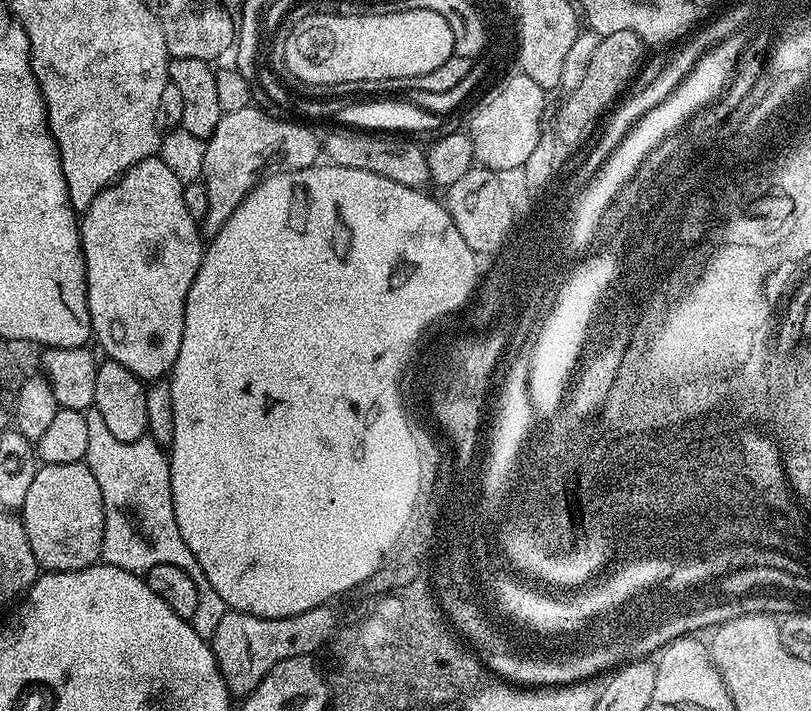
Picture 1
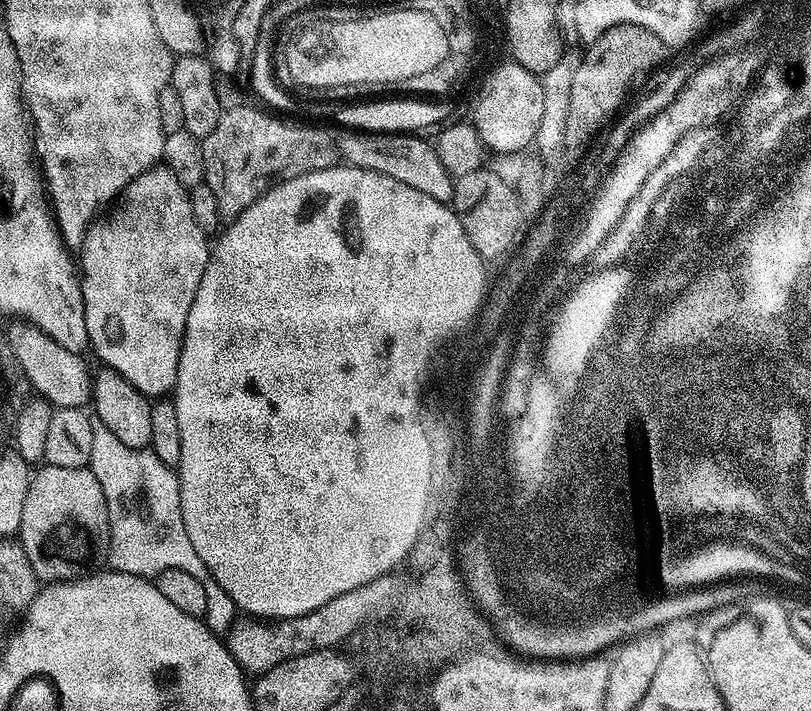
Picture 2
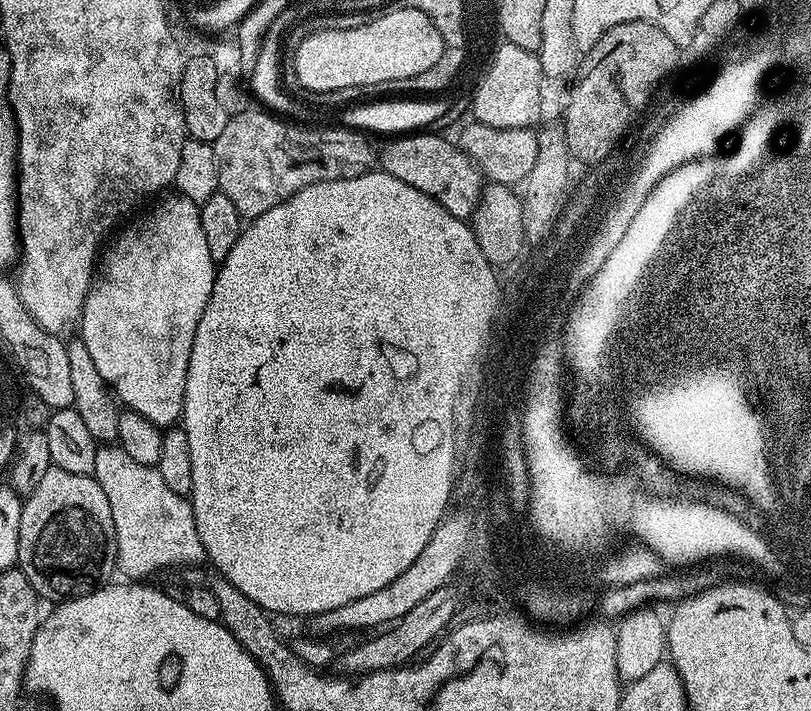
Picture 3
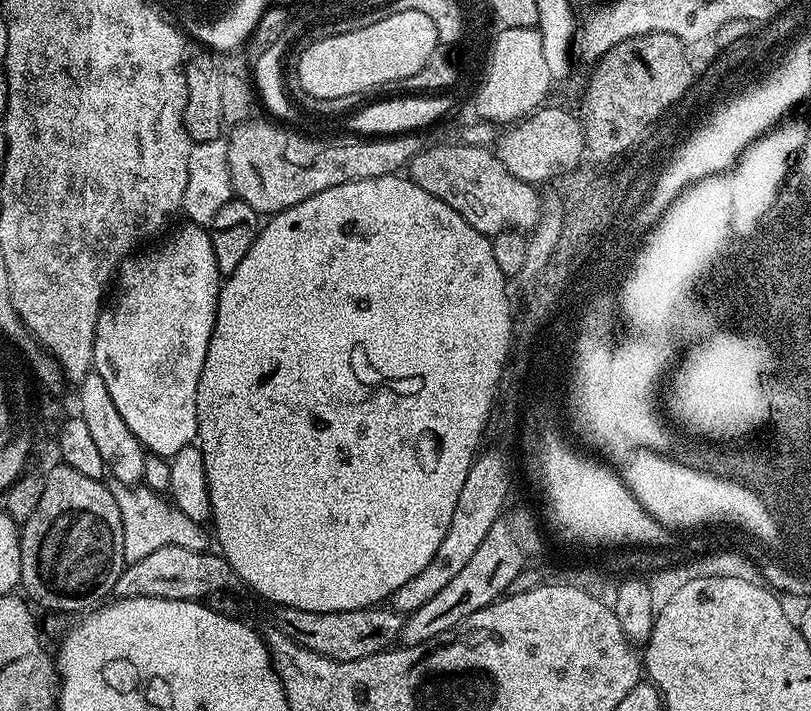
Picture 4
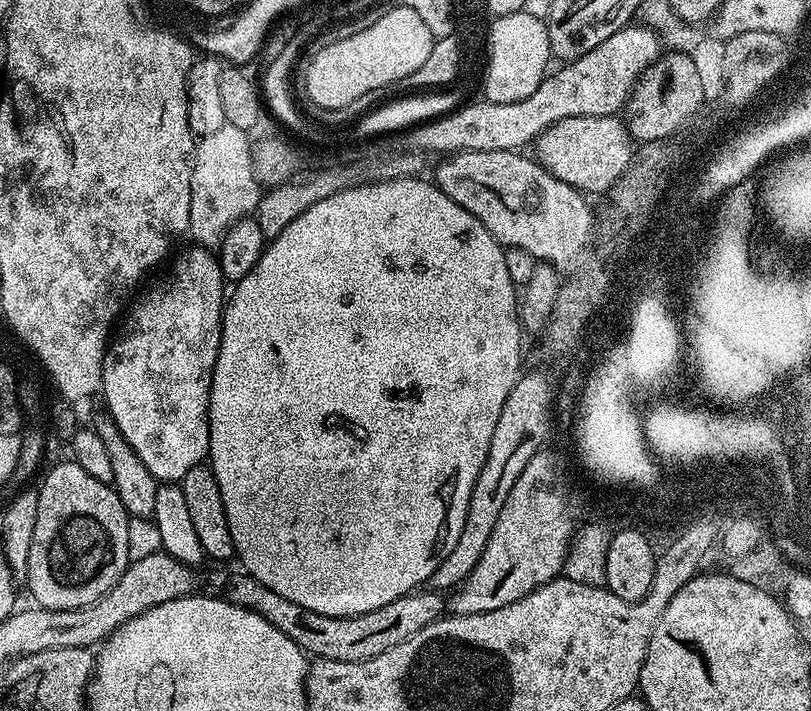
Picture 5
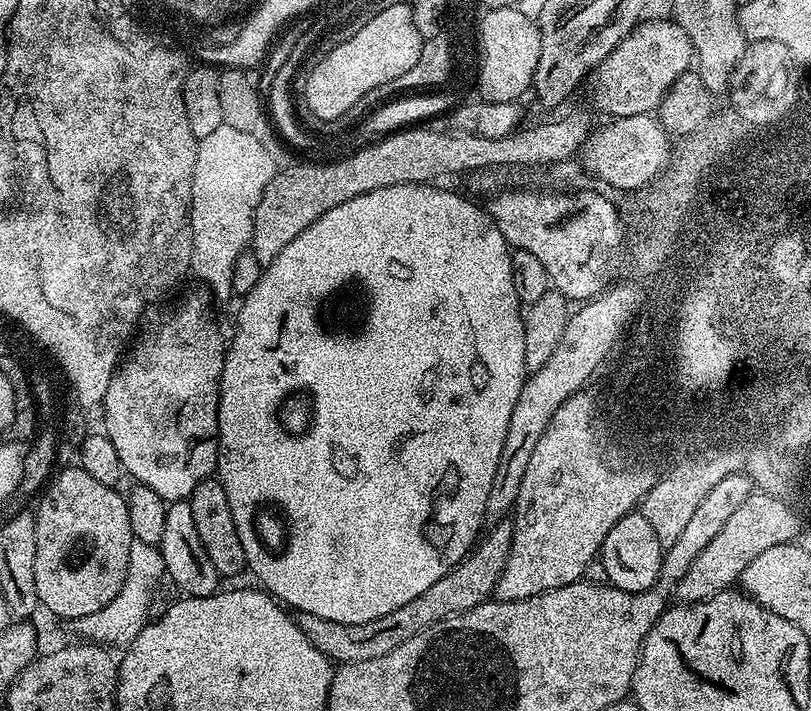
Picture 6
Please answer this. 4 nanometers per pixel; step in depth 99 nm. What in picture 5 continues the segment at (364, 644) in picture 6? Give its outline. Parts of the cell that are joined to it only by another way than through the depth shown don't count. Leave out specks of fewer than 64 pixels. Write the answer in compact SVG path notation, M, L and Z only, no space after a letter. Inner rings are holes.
M237 570L225 582L222 596L234 606L242 606L246 610L254 610L254 614L262 614L262 618L266 618L270 626L282 630L282 634L286 634L286 638L290 638L290 642L297 644L309 657L334 662L362 662L366 658L383 654L385 650L390 650L390 646L406 642L406 638L418 634L418 630L441 619L446 608L446 600L441 593L435 590L417 590L402 598L394 598L394 602L366 614L327 616L314 610L306 610L306 606L298 606L298 602L282 598L282 594L274 594L270 586L262 586L258 578L243 570Z

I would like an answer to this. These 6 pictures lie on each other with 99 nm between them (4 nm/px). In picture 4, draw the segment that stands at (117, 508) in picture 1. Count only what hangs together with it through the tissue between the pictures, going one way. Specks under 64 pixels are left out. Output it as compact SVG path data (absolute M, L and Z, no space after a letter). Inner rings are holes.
M116 484L112 493L118 502L118 514L122 514L122 554L125 564L138 562L138 558L146 558L153 550L162 550L162 546L171 544L199 552L209 547L209 533L201 525L190 522L190 518L186 518L186 514L182 514L175 506L170 506L161 493L154 492L147 486L126 484Z

